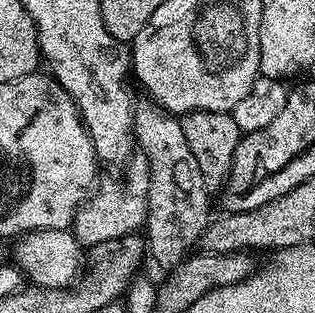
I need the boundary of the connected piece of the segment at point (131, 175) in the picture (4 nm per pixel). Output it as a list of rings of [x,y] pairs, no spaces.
[[[135,154],[126,161],[124,171],[126,171],[126,181],[123,184],[113,184],[112,181],[103,179],[76,210],[72,231],[79,244],[89,246],[109,240],[119,240],[122,236],[137,233],[145,225],[146,199],[150,185],[148,162],[141,154]]]

